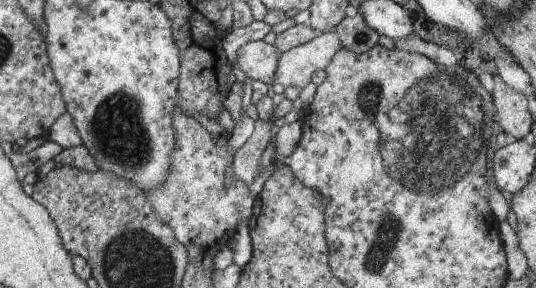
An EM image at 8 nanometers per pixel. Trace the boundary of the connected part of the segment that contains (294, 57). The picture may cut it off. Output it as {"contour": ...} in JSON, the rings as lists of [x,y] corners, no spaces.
{"contour":[[[326,32],[318,35],[312,41],[292,48],[280,55],[279,68],[276,70],[275,83],[284,88],[297,87],[304,89],[318,70],[325,70],[337,51],[342,49],[341,41],[337,33]]]}

